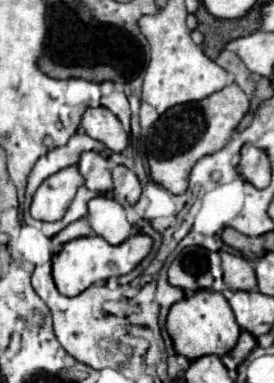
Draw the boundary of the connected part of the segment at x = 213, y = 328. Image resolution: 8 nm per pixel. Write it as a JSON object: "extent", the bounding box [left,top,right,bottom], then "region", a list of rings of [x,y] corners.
{"extent":[166,290,240,360],"region":[[[200,290],[190,298],[184,298],[178,304],[174,304],[166,320],[166,330],[174,342],[176,352],[186,356],[188,360],[196,360],[206,354],[226,356],[240,336],[240,328],[234,320],[234,312],[228,300],[220,292],[212,290]]]}

